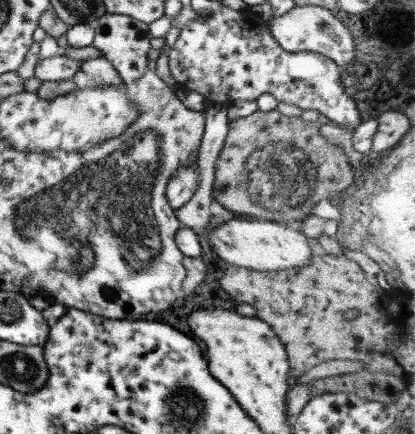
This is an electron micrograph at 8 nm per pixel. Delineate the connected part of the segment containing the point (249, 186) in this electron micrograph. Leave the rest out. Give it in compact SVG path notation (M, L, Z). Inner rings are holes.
M257 109L249 116L228 121L225 144L216 160L213 194L223 208L239 214L250 214L259 220L287 221L294 225L311 215L311 209L320 200L330 199L349 186L354 186L355 175L349 156L321 135L318 121L304 121L300 116L285 116L277 109L263 112Z

